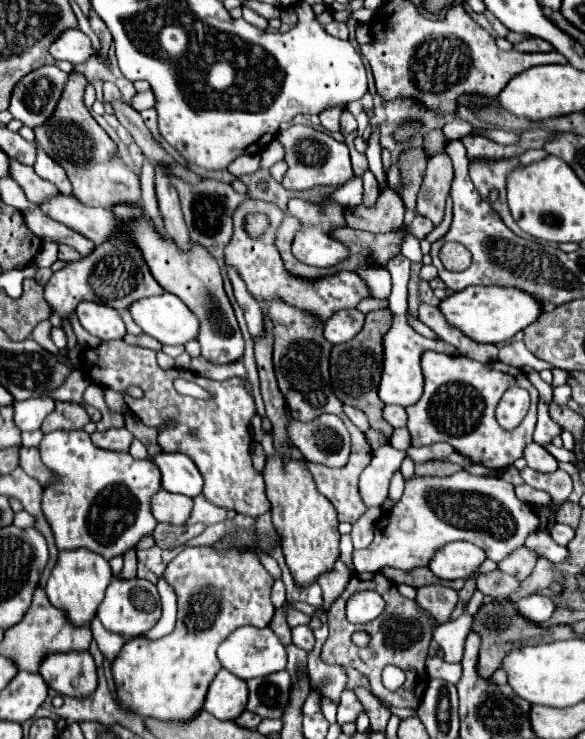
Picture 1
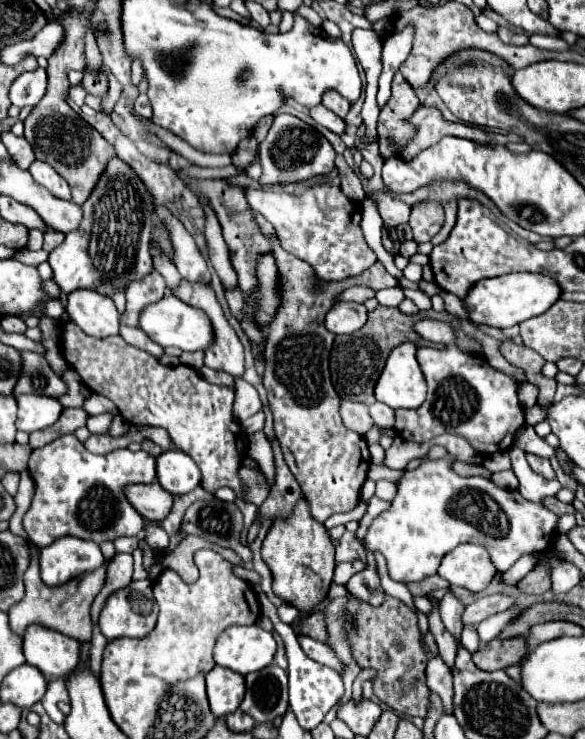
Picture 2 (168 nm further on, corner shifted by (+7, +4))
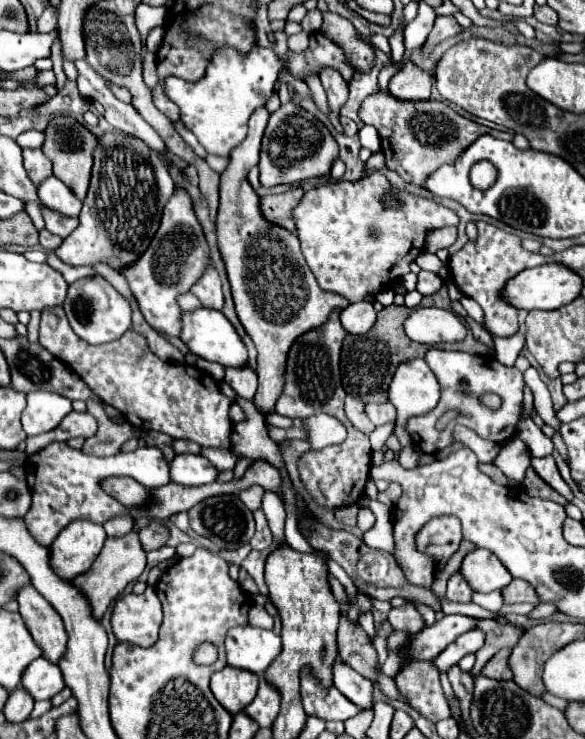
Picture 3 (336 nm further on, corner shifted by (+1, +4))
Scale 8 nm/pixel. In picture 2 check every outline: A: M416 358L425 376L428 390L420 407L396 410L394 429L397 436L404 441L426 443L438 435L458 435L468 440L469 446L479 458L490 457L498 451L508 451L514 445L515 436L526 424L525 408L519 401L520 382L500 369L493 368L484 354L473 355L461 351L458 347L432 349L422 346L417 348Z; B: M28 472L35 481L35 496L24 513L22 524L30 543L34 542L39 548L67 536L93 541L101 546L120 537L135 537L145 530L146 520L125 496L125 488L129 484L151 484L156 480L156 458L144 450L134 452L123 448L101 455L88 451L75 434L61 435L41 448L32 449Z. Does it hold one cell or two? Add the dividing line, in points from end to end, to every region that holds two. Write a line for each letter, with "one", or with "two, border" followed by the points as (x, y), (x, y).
A: one
B: one

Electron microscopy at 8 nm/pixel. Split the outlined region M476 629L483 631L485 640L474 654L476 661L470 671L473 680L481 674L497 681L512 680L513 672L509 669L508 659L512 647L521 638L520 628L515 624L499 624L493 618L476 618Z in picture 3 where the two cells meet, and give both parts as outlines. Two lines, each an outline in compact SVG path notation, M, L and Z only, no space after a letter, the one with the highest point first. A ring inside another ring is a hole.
M476 618L476 629L483 631L485 640L474 654L476 661L470 671L473 680L476 680L476 676L481 676L483 667L499 650L515 647L522 634L515 624L499 624L493 618Z
M503 648L494 655L485 667L483 667L482 674L488 679L496 679L497 681L512 680L513 672L508 666L508 659L511 655L512 648Z

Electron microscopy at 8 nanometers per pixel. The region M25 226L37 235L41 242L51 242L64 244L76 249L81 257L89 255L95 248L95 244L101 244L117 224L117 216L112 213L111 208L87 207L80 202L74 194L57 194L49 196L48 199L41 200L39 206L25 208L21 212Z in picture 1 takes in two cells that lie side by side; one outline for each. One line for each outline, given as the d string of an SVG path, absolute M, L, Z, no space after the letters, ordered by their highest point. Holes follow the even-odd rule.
M57 194L39 203L48 217L80 233L92 244L101 244L117 224L117 216L111 208L87 207L74 194Z
M39 206L25 208L21 212L21 218L24 218L25 226L28 226L28 229L33 235L37 235L41 242L53 241L53 243L68 245L76 249L81 257L89 255L89 252L95 248L95 244L90 240L48 217Z

